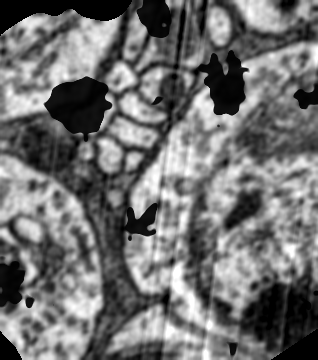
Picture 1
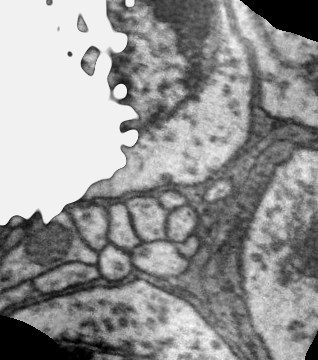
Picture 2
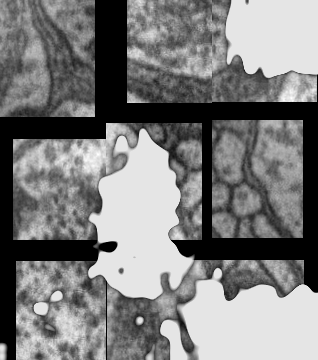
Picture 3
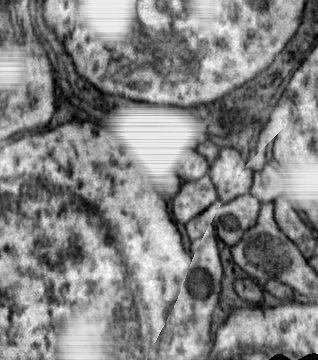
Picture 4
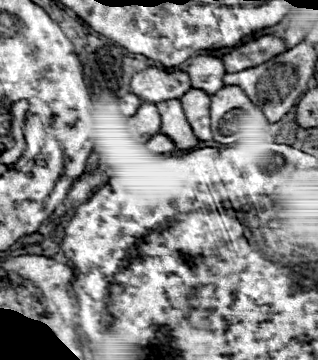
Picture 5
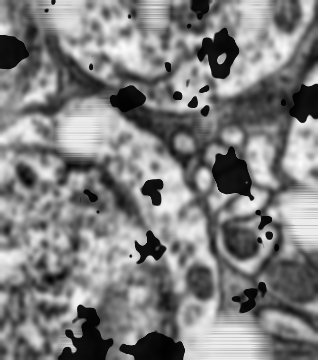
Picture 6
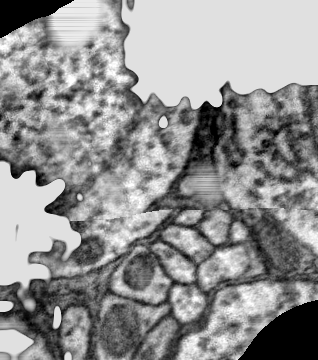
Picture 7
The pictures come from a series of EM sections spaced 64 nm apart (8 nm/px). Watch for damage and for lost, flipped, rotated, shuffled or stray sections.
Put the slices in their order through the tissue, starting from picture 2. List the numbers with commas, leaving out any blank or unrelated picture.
2, 4, 3, 1, 5, 7, 6

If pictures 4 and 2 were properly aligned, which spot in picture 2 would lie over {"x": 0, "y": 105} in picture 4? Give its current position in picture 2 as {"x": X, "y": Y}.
{"x": 289, "y": 63}

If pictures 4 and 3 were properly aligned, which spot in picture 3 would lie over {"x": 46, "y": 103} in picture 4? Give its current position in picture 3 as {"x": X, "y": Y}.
{"x": 45, "y": 84}

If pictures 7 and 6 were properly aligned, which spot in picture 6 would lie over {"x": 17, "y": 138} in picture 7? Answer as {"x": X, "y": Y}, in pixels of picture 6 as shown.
{"x": 78, "y": 287}

